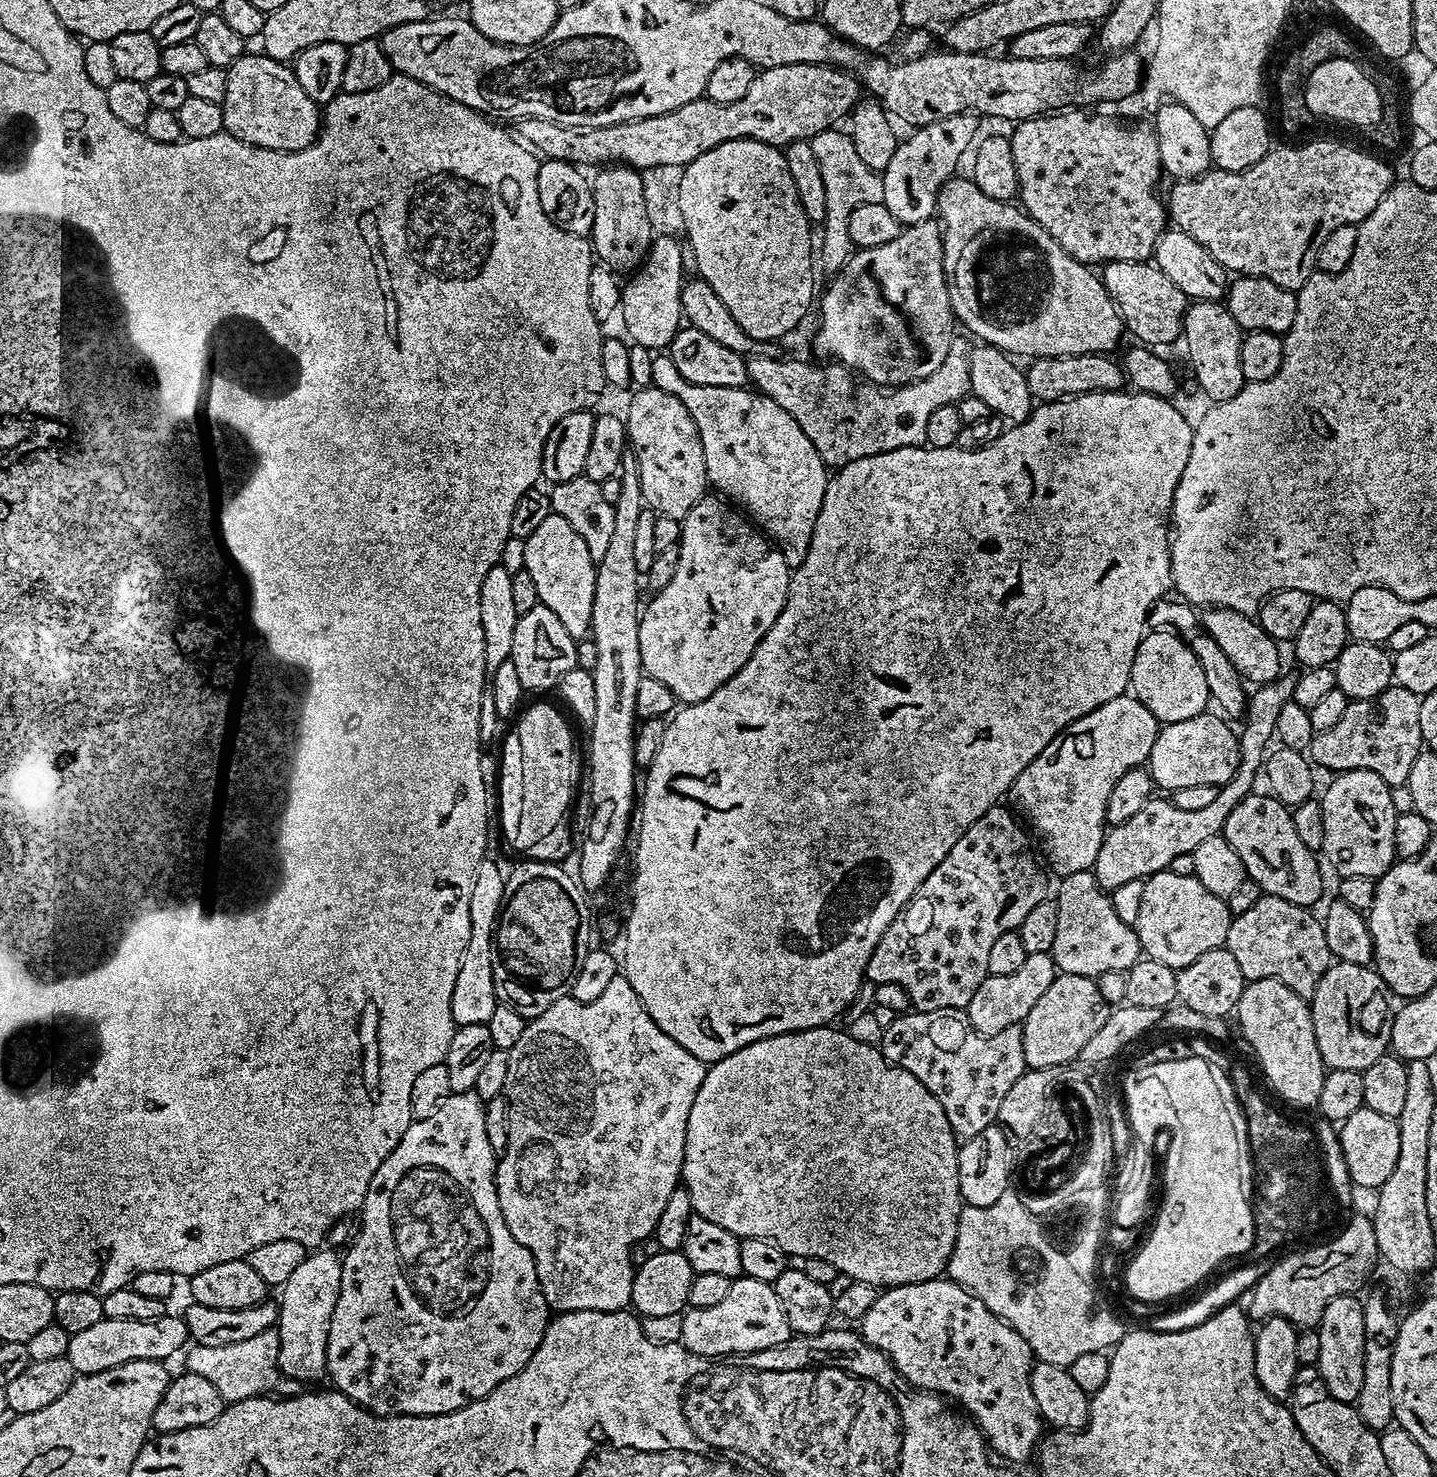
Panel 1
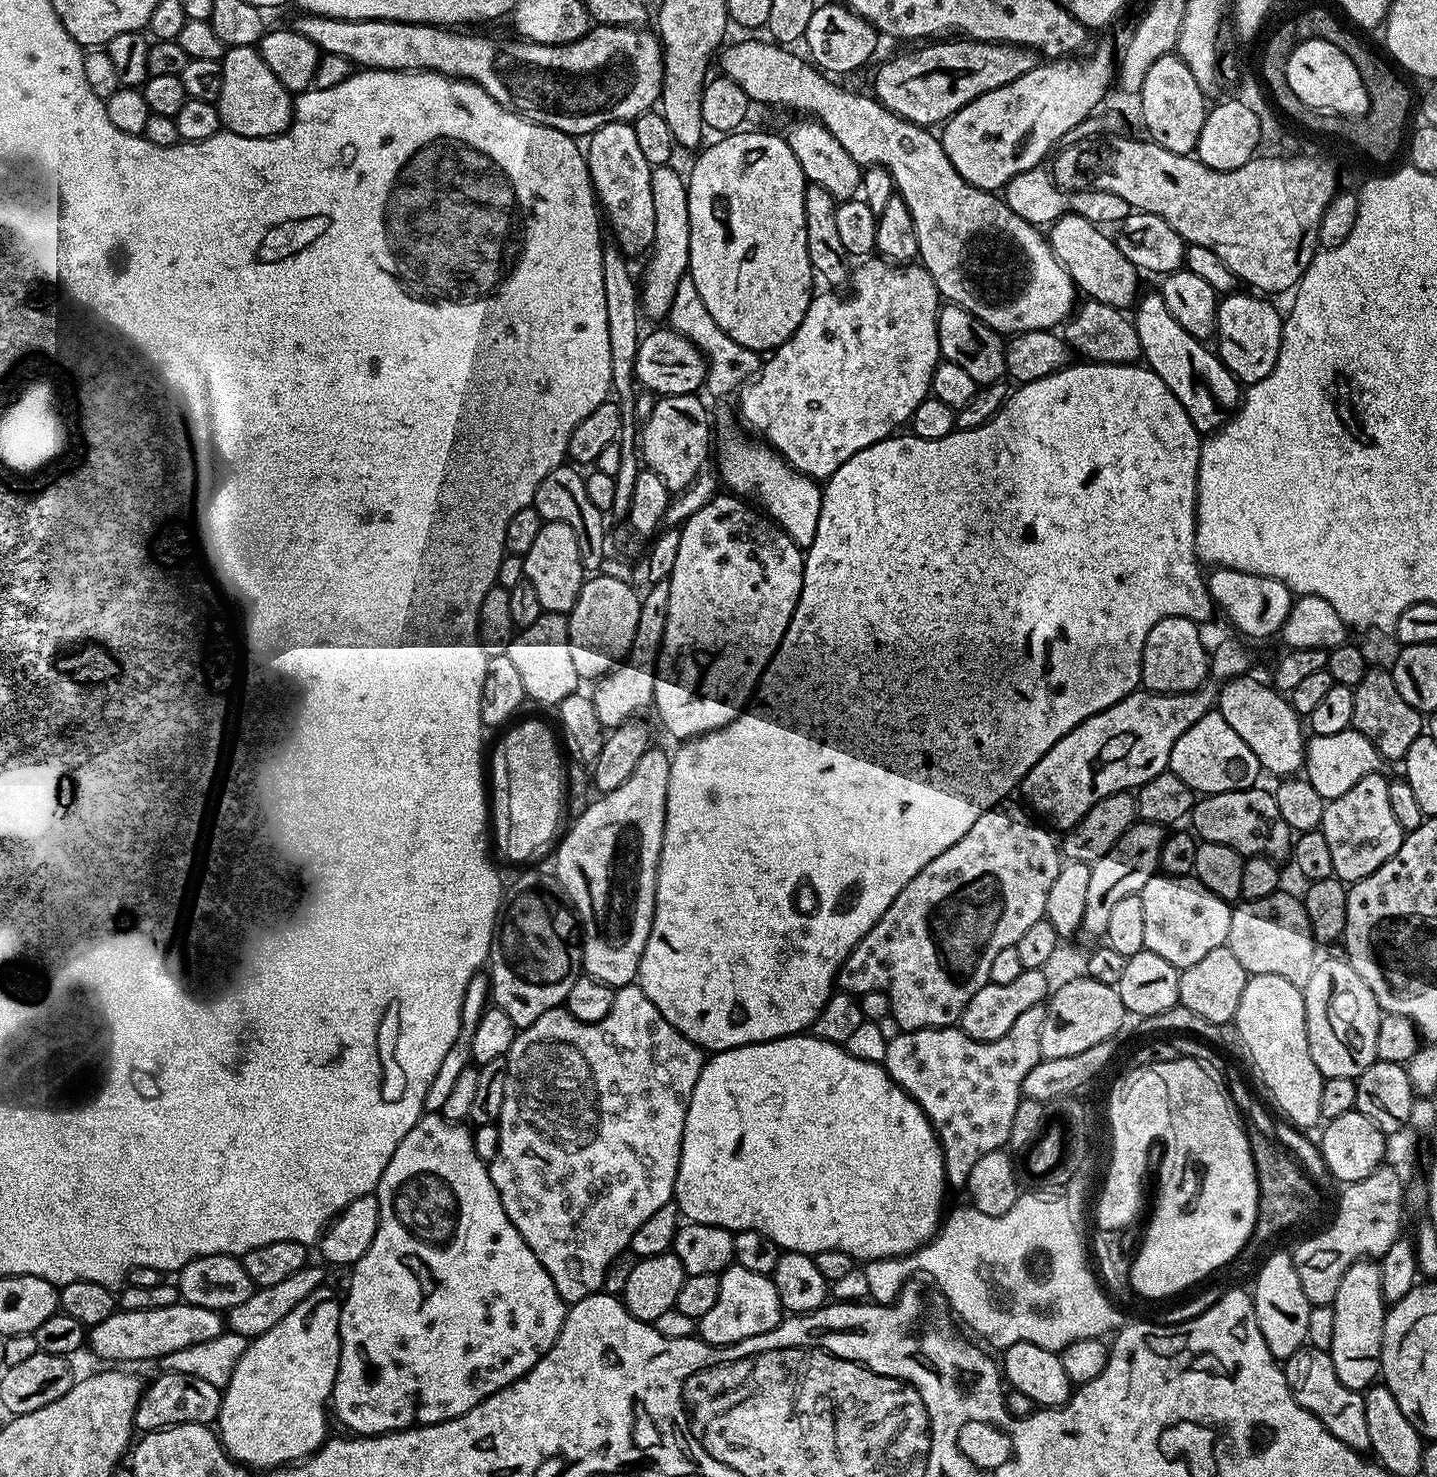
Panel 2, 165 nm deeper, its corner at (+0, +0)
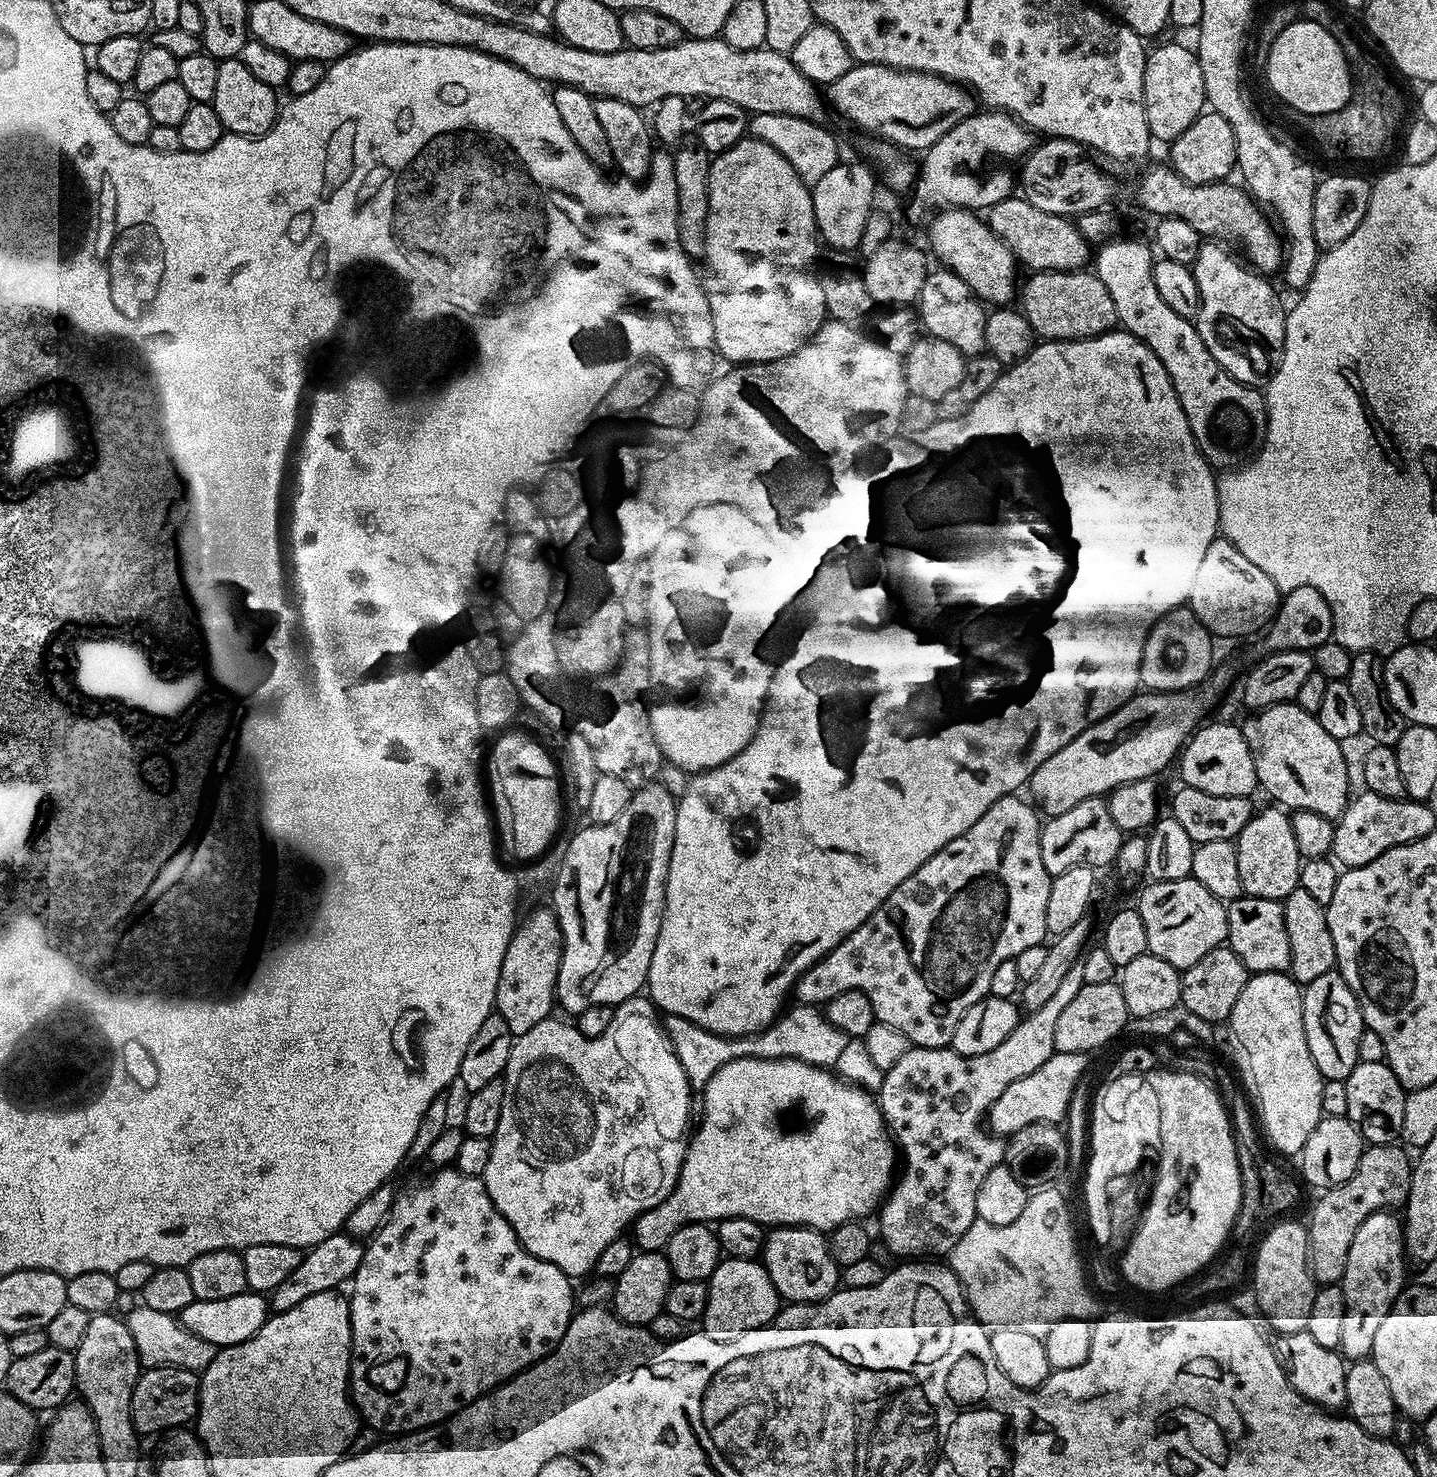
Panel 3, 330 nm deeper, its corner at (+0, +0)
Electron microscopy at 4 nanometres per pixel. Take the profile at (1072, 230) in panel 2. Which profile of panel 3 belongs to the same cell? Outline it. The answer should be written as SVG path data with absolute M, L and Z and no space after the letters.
M1013 194L998 202L986 212L986 223L995 236L1000 237L1013 256L1028 270L1038 272L1075 272L1083 269L1090 260L1090 245L1082 238L1075 223L1067 216L1046 214L1030 206L1030 202Z

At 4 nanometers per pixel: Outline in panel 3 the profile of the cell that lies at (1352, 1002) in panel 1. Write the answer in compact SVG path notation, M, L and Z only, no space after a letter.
M1336 970L1314 978L1314 982L1303 985L1302 991L1302 1018L1310 1058L1314 1058L1314 1066L1318 1066L1320 1075L1325 1080L1345 1081L1354 1070L1354 1066L1361 1061L1358 1042L1366 1030L1358 998Z

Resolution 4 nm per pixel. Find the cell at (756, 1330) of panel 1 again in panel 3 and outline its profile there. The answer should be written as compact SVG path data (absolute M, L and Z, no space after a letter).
M721 1259L706 1283L708 1301L702 1317L702 1331L705 1336L715 1340L733 1340L744 1332L762 1328L776 1319L776 1314L782 1307L780 1292L759 1259Z

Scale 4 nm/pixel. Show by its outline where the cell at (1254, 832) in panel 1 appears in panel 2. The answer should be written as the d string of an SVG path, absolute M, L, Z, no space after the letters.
M1263 787L1234 790L1233 792L1214 792L1197 799L1190 813L1190 824L1201 841L1218 842L1230 846L1230 850L1241 856L1267 856L1277 862L1289 855L1294 843L1294 833L1282 822L1278 802L1271 791L1263 792Z

